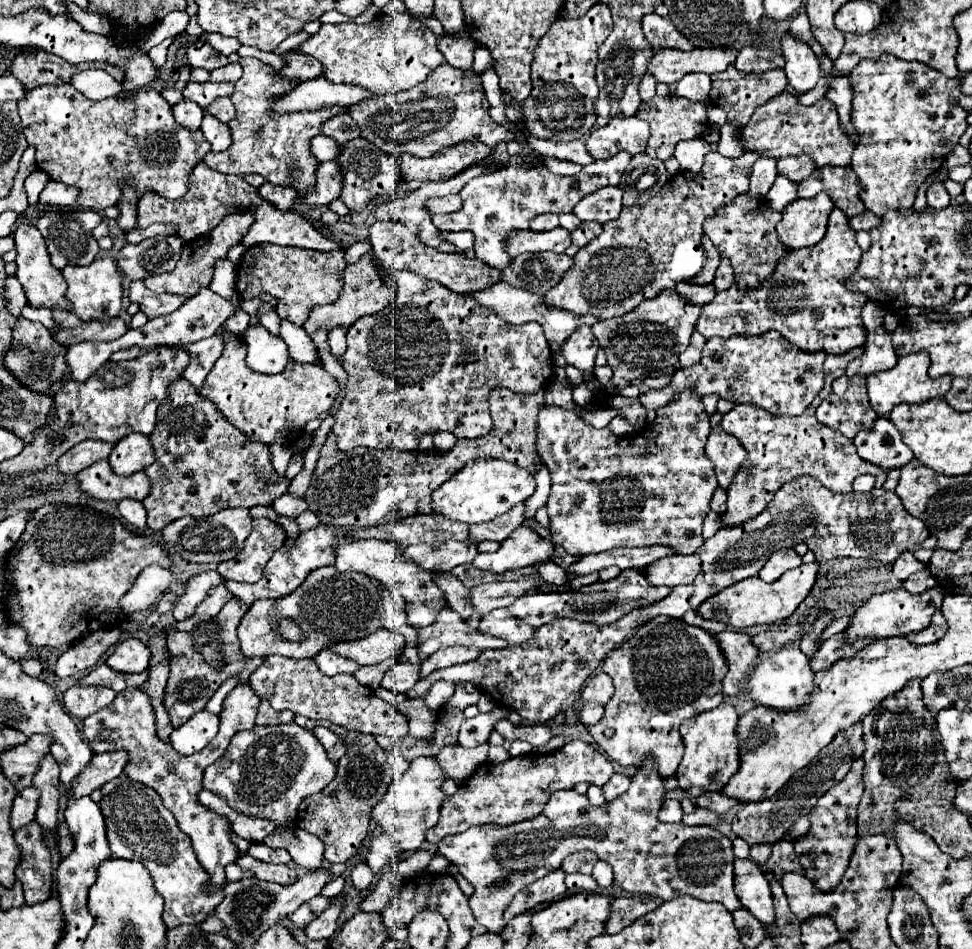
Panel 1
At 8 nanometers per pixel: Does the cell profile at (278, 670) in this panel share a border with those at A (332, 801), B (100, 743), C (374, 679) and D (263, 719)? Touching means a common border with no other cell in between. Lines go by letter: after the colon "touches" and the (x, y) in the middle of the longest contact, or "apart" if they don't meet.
A: touches (333, 723)
B: touches (254, 691)
C: touches (362, 684)
D: touches (276, 710)

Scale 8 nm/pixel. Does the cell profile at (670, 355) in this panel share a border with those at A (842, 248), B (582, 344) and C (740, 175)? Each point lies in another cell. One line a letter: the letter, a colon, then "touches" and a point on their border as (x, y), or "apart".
A: touches (699, 317)
B: touches (595, 337)
C: touches (637, 305)

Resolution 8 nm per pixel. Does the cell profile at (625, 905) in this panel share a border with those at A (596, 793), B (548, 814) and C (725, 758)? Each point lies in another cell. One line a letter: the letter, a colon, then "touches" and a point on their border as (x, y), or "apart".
A: apart
B: touches (647, 896)
C: apart

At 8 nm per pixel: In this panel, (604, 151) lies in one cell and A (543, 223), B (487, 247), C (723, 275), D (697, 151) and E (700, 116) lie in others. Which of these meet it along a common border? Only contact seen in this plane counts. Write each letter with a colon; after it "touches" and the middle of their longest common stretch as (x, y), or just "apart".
A: apart
B: touches (615, 155)
C: apart
D: apart
E: touches (649, 130)

